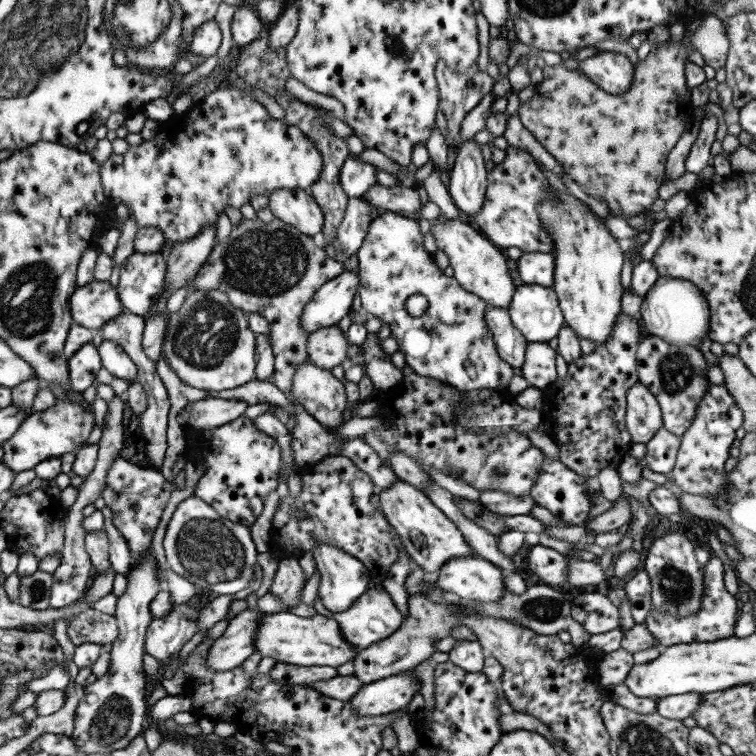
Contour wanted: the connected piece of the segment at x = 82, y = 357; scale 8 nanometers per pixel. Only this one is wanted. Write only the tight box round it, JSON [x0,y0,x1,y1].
[67,342,102,393]

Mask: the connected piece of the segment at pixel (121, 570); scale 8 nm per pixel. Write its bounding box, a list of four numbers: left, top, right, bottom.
[100,506,132,574]

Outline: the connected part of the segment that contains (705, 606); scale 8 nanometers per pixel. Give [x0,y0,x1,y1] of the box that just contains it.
[644,556,741,647]

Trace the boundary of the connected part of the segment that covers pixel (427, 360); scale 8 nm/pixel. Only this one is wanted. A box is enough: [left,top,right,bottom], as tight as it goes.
[354,211,514,392]

